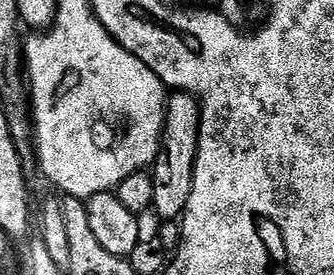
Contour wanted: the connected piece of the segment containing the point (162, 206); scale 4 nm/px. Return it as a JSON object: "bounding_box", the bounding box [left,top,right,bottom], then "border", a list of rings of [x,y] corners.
{"bounding_box":[150,92,201,222],"border":[[[175,92],[167,99],[167,119],[163,125],[163,141],[158,158],[150,171],[153,180],[153,210],[160,214],[163,222],[182,219],[193,192],[195,161],[199,151],[199,129],[201,128],[201,103],[194,94]]]}

